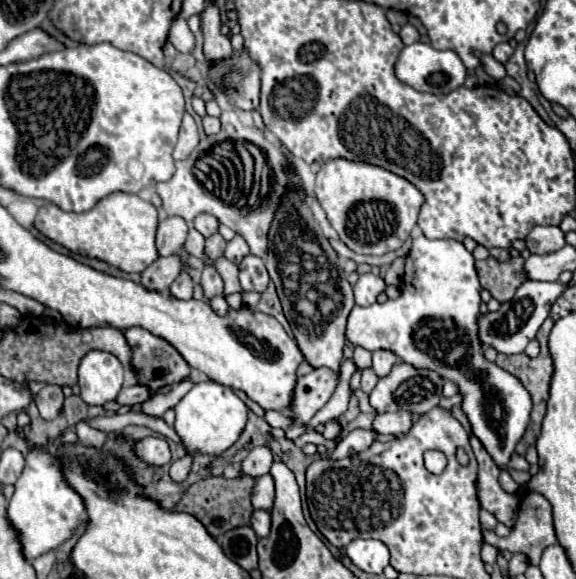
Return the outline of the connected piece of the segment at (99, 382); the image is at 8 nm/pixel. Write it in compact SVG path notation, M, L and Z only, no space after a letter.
M90 350L78 366L78 386L80 386L80 396L86 404L92 406L102 406L108 400L116 400L120 388L124 382L124 368L120 364L120 360L104 350Z

